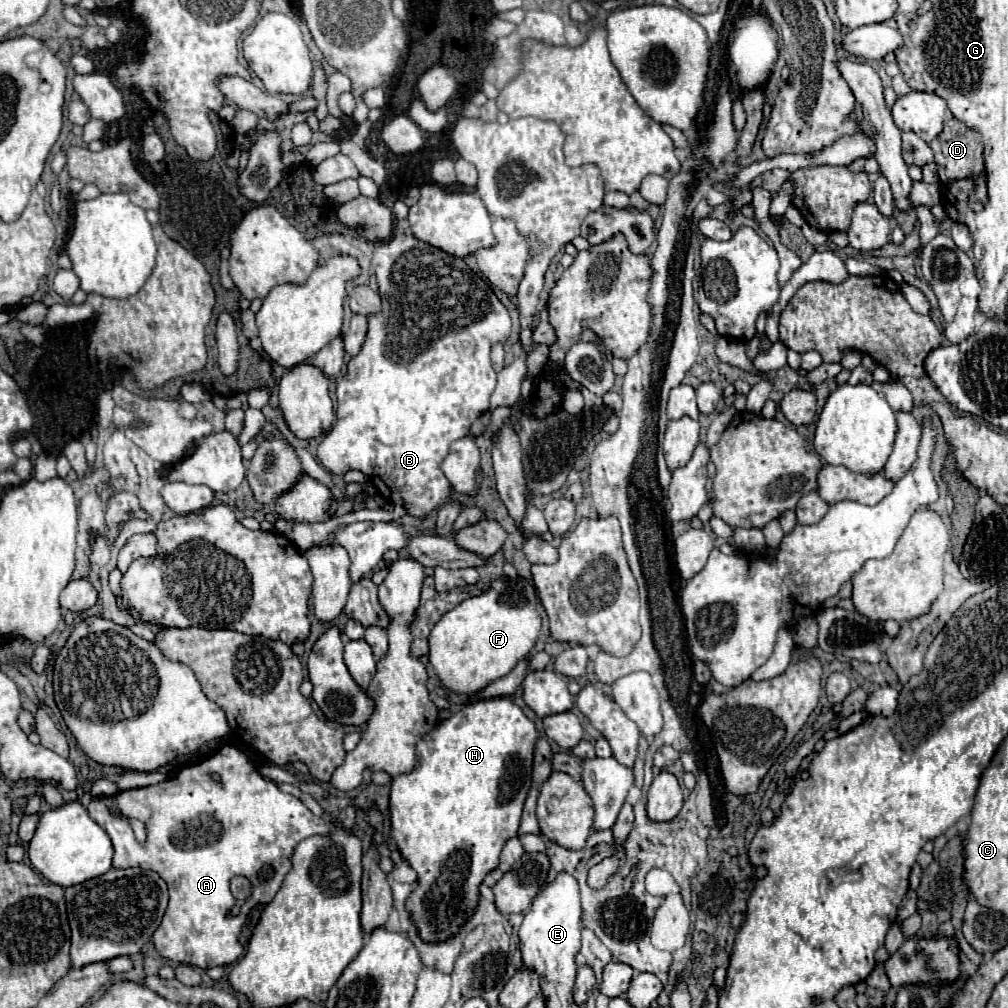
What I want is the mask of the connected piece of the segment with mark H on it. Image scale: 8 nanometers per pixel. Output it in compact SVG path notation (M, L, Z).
M490 698L490 700L478 700L472 704L466 704L464 708L460 708L458 712L454 712L450 718L438 722L438 726L428 732L416 748L418 754L418 762L414 766L414 770L410 774L400 774L396 778L392 778L392 790L390 790L390 838L396 842L402 858L410 864L410 868L414 872L418 872L418 880L416 880L416 888L412 890L412 894L406 900L406 910L410 912L410 920L414 922L418 936L424 942L446 942L450 938L454 938L460 932L460 926L464 926L476 912L478 908L478 900L480 900L480 884L484 880L484 876L490 870L498 868L498 856L504 848L504 844L518 836L518 826L520 826L520 816L522 816L522 806L526 800L526 794L530 790L532 784L532 752L534 752L534 742L538 738L538 730L534 728L534 722L530 722L524 712L510 702L508 698Z

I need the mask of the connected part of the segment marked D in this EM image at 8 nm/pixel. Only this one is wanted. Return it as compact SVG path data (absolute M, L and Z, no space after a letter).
M950 118L950 120L946 120L944 130L930 142L930 148L932 148L936 164L938 164L940 182L944 186L948 186L954 180L974 176L976 186L974 186L974 194L972 194L970 200L978 200L978 202L986 204L988 192L986 192L986 168L984 168L984 158L982 158L982 150L984 150L982 136L976 130L972 130L970 126L966 126L964 122L956 120L956 118Z

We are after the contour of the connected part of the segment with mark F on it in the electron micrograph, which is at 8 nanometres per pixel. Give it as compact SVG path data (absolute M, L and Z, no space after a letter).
M520 574L516 578L496 578L490 582L490 586L476 598L468 598L460 602L454 610L442 616L442 620L432 628L430 632L430 664L436 670L442 684L458 694L474 694L492 684L498 678L504 678L514 670L514 666L524 660L530 650L536 646L540 632L542 632L542 616L538 612L538 592L536 588L522 578Z

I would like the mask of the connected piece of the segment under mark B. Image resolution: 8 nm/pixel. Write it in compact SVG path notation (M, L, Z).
M398 220L394 224L394 230L392 230L392 236L384 242L378 242L374 246L374 256L372 256L372 266L374 266L374 272L376 272L376 278L378 278L378 290L380 290L380 296L382 296L382 312L378 316L370 316L368 318L368 336L366 336L366 342L360 350L358 356L354 356L350 362L348 362L348 372L344 378L338 380L338 388L336 388L336 398L338 398L338 410L336 410L336 424L326 432L326 436L322 438L320 446L318 446L318 460L320 464L336 474L336 476L344 476L348 470L360 470L370 482L372 486L376 488L376 492L382 496L382 498L390 498L394 506L402 504L406 506L408 514L414 516L414 518L424 518L428 516L432 510L440 508L442 504L450 502L452 498L452 484L450 480L444 476L440 464L444 462L444 458L448 456L448 450L450 450L450 444L458 438L464 438L468 432L470 432L470 426L472 422L484 414L486 410L490 410L490 396L496 388L496 372L492 368L492 362L490 362L490 346L492 342L506 342L508 336L510 336L510 328L512 328L512 322L510 322L510 316L508 316L508 310L502 306L502 302L496 298L496 294L492 292L492 288L480 278L476 276L462 258L454 258L446 252L442 252L440 248L434 248L422 240L418 240L412 230L410 230L410 224L408 220Z

